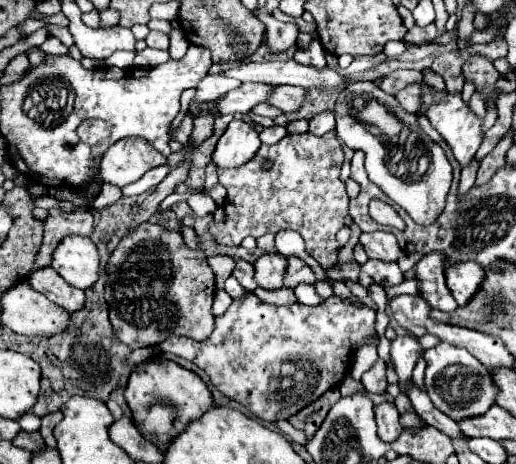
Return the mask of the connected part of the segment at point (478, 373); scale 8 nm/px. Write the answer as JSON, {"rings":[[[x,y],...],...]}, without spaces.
{"rings":[[[439,343],[433,349],[425,351],[427,371],[425,371],[425,389],[433,401],[433,405],[451,417],[453,421],[463,421],[469,417],[483,415],[495,405],[495,397],[499,393],[499,387],[495,385],[491,371],[483,367],[475,357],[469,355],[469,351],[463,351],[461,347]]]}

